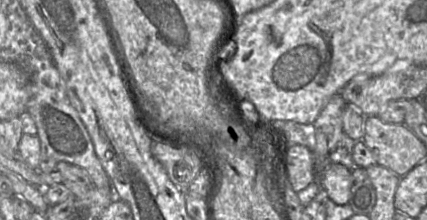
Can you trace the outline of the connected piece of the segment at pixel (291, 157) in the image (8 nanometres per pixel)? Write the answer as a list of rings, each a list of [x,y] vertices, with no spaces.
[[[290,145],[286,150],[286,178],[295,193],[317,180],[313,151],[304,145]]]

